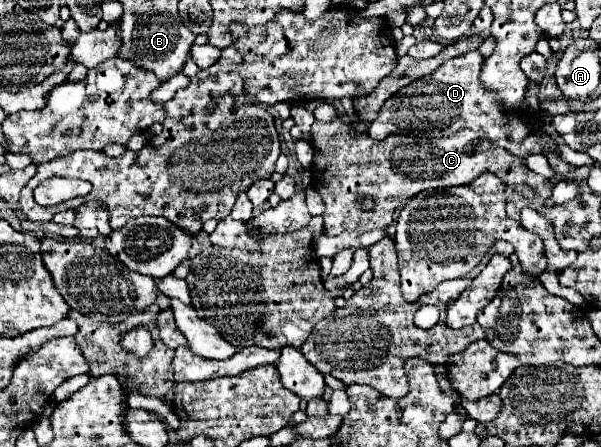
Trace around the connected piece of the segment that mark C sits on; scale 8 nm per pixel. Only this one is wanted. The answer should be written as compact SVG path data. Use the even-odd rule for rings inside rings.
M316 128L310 132L310 144L314 148L312 160L312 184L324 200L324 228L328 236L336 236L344 230L368 232L374 228L384 228L392 224L394 212L402 208L412 196L424 190L448 188L470 184L482 172L492 172L498 178L506 180L506 186L512 188L508 194L508 204L514 206L514 212L508 214L514 220L520 220L518 210L524 204L544 204L544 198L550 196L550 180L532 172L522 158L512 156L508 150L496 146L490 140L478 138L472 130L462 128L454 136L430 140L430 142L406 142L406 136L390 134L384 140L374 140L366 132L362 134L342 134L328 136L320 134ZM518 188L532 188L536 198L524 198ZM358 196L372 196L374 208L362 212Z

